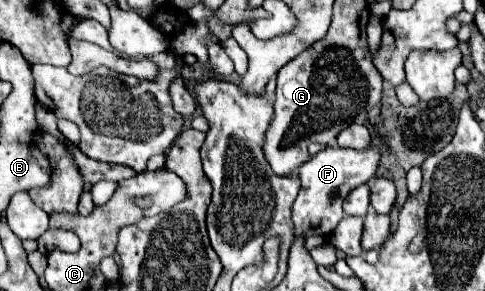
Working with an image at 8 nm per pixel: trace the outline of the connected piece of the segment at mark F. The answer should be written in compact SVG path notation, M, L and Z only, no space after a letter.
M327 146L319 154L315 154L307 164L299 168L301 190L293 204L293 222L295 222L295 236L311 236L323 222L323 230L335 230L335 226L343 218L343 198L351 192L357 184L369 182L379 166L381 148L369 146L363 150L353 148L331 148Z

